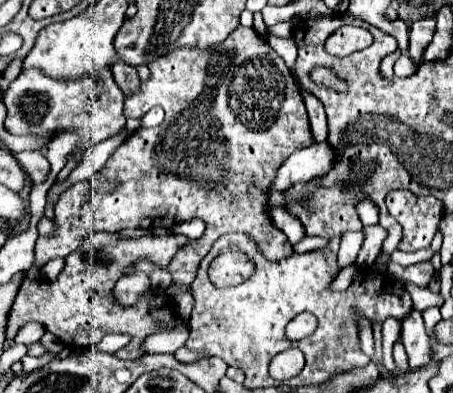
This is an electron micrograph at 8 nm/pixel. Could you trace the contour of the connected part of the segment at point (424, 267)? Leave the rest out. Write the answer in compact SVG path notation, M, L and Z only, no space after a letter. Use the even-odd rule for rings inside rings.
M420 262L420 264L414 264L410 268L402 268L398 264L388 264L388 272L396 280L414 282L416 286L428 286L430 278L434 276L434 270L432 270L432 264L430 262Z

